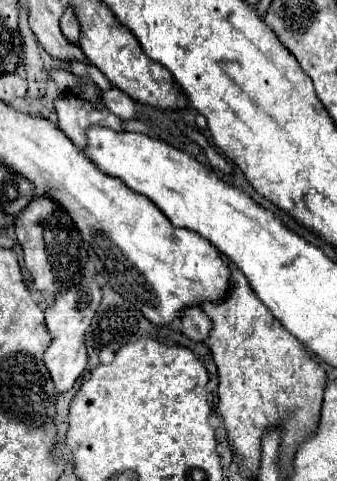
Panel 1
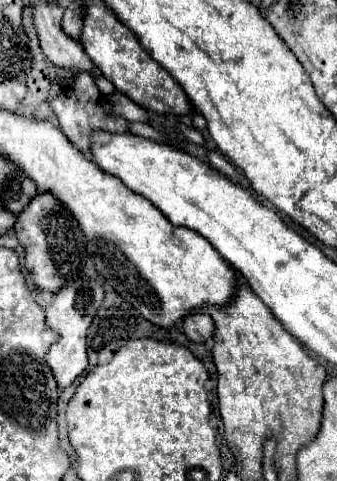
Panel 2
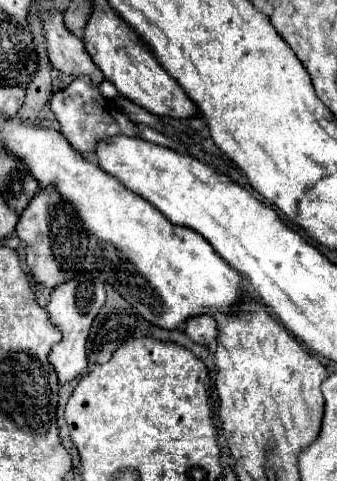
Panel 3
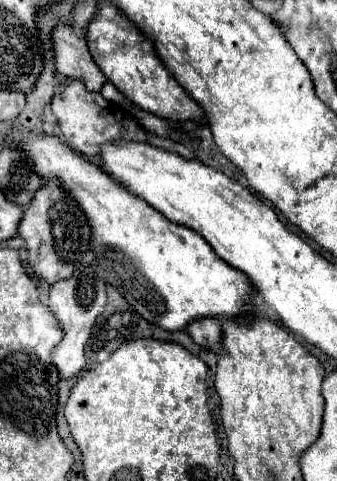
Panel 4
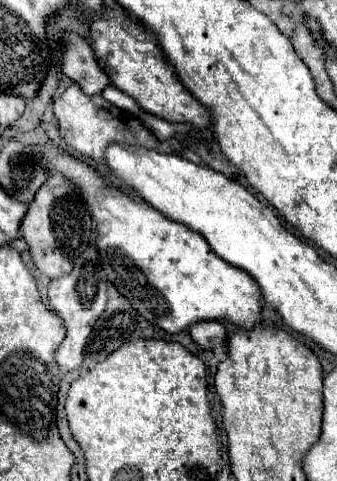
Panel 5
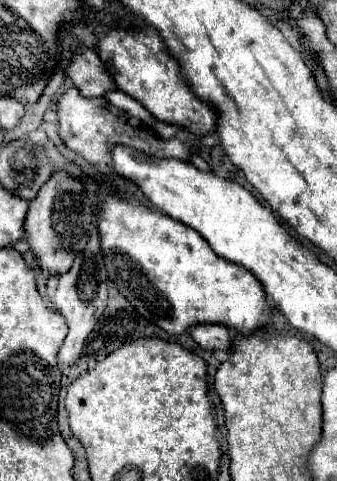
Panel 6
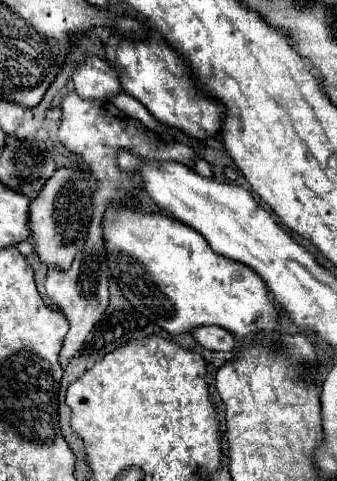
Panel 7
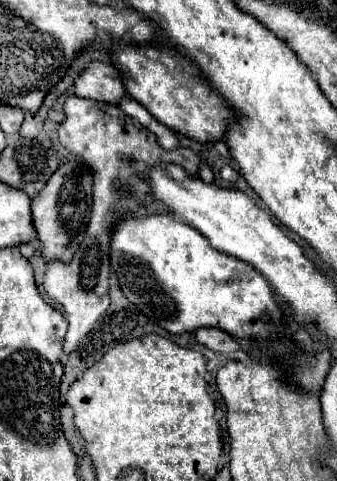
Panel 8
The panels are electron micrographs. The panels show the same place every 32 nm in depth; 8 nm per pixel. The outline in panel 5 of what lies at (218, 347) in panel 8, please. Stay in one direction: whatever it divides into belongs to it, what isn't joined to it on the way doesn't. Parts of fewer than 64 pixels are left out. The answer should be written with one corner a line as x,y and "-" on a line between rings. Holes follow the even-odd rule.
198,322
190,326
190,336
198,346
206,350
214,350
218,346
226,346
228,330
222,322

